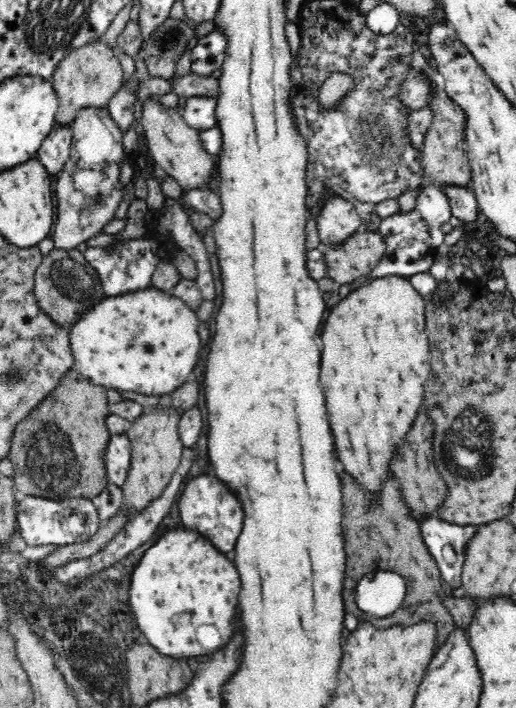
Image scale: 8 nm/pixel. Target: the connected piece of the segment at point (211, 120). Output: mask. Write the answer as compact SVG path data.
M193 96L186 99L180 113L186 123L200 132L218 127L216 108L217 98Z

